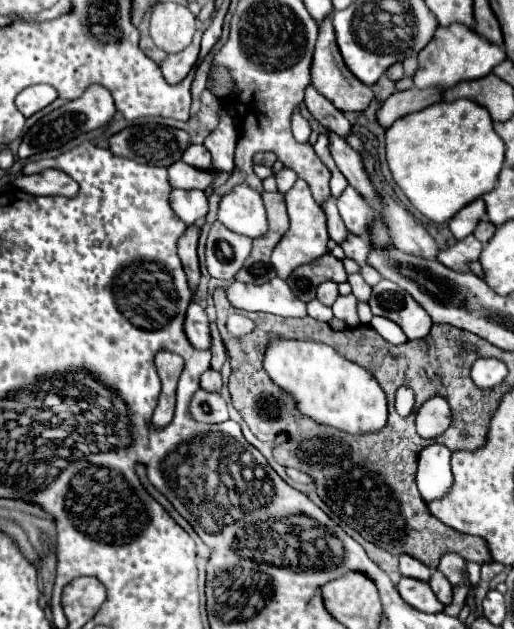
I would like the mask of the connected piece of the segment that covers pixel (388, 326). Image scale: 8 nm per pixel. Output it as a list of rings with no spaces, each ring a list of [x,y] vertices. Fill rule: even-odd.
[[[374,316],[372,322],[370,322],[370,326],[372,326],[384,340],[388,340],[390,344],[402,344],[402,342],[408,340],[406,334],[402,332],[402,328],[400,328],[396,322],[392,322],[392,320],[384,318],[384,316]]]

